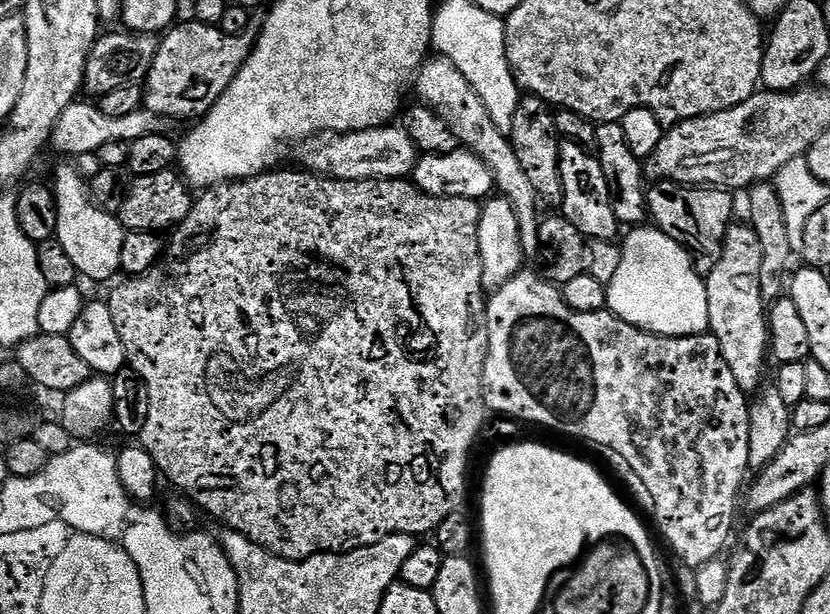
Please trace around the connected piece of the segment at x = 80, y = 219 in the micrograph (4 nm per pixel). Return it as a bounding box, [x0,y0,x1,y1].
[55,162,126,280]

